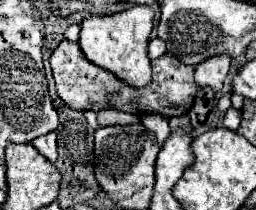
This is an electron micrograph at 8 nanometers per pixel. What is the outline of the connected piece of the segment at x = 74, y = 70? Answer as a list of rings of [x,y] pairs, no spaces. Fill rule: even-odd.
[[[63,40],[51,54],[51,68],[53,68],[53,78],[57,84],[59,98],[75,110],[89,110],[89,108],[101,110],[101,108],[115,106],[117,110],[131,112],[131,114],[155,112],[165,118],[173,118],[173,116],[187,114],[193,106],[195,94],[199,92],[199,86],[193,80],[195,66],[187,66],[187,64],[179,62],[173,54],[163,54],[161,58],[153,60],[153,80],[151,80],[151,84],[147,84],[145,88],[139,88],[139,90],[127,86],[125,82],[121,82],[119,78],[109,74],[107,70],[85,60],[79,44],[69,42],[69,40]]]

